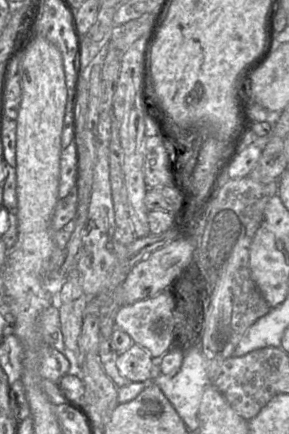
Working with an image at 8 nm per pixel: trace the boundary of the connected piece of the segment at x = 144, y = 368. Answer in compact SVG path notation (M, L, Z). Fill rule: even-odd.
M133 343L127 351L118 354L116 365L129 382L143 382L151 378L152 358L146 348Z

